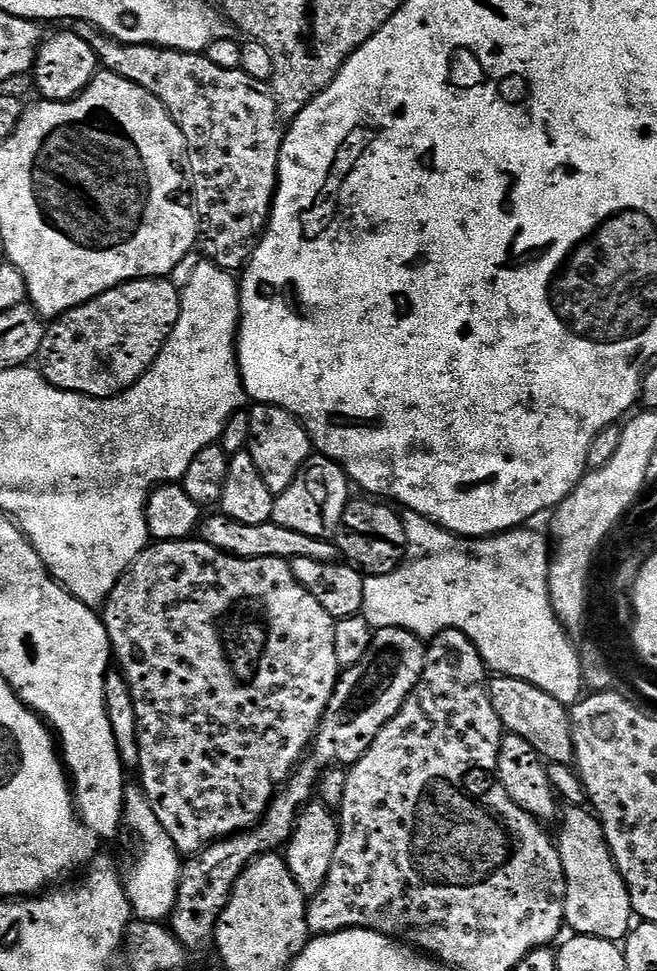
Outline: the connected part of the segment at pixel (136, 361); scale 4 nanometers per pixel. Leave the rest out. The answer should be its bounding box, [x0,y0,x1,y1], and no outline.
[38,278,181,400]

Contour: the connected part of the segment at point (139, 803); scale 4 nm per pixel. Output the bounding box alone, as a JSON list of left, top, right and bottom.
[123,782,182,921]

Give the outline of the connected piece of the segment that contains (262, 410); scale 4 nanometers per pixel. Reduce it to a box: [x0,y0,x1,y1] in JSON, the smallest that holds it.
[246,403,313,494]

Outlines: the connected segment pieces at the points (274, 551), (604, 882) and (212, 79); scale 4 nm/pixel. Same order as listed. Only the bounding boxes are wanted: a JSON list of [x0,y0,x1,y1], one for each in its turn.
[[198,514,338,560],[558,806,634,942],[74,22,284,273]]

